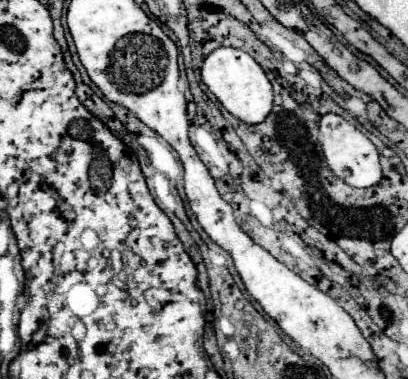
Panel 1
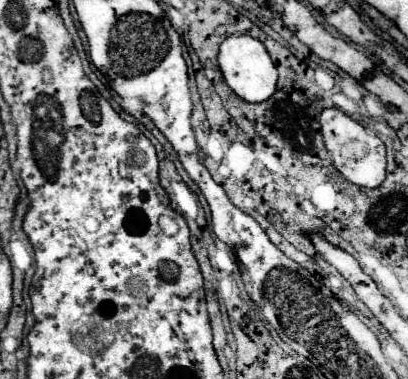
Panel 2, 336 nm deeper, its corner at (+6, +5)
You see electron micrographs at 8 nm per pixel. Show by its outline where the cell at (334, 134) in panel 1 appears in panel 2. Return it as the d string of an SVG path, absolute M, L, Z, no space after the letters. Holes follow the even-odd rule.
M324 109L320 115L320 133L324 137L326 149L332 155L334 167L342 173L344 179L348 179L354 185L374 189L378 187L386 177L386 149L384 143L366 127L356 123L352 117L342 113L340 109Z

